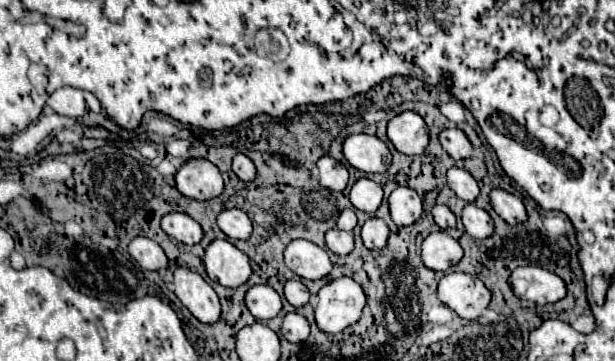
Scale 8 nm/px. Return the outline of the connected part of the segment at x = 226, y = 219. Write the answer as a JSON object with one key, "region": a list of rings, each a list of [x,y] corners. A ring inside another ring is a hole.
{"region":[[[225,208],[217,214],[217,226],[233,240],[247,240],[251,236],[251,220],[239,208]]]}

